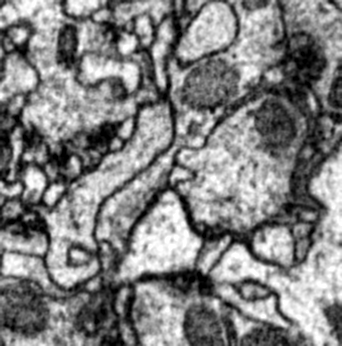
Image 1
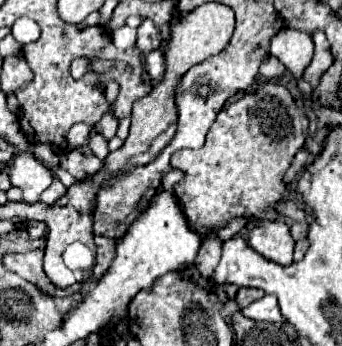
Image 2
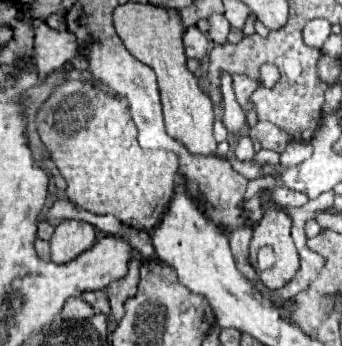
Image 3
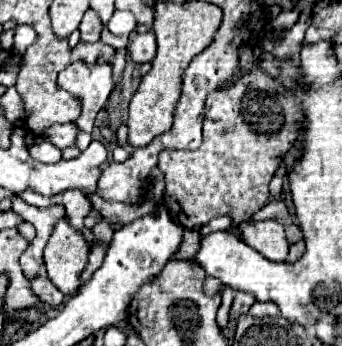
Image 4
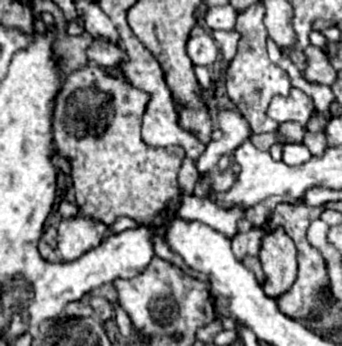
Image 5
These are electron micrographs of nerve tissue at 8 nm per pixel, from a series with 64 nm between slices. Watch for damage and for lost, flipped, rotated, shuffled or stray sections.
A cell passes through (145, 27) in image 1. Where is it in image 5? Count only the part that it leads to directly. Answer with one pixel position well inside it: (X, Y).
(202, 50)

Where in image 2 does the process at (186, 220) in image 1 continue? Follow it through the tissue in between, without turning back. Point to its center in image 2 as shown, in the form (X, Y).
(160, 242)

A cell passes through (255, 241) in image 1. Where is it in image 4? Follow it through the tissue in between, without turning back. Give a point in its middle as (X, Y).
(269, 238)

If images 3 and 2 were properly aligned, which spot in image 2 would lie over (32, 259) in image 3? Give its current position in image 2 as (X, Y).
(309, 259)

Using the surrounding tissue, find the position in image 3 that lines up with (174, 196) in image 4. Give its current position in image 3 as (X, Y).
(167, 196)

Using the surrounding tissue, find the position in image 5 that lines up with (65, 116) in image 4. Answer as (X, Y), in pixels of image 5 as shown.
(276, 116)

